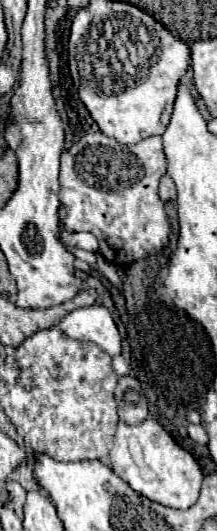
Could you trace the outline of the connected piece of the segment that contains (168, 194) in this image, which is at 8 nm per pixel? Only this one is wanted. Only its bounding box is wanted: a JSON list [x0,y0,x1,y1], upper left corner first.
[159,174,177,202]

